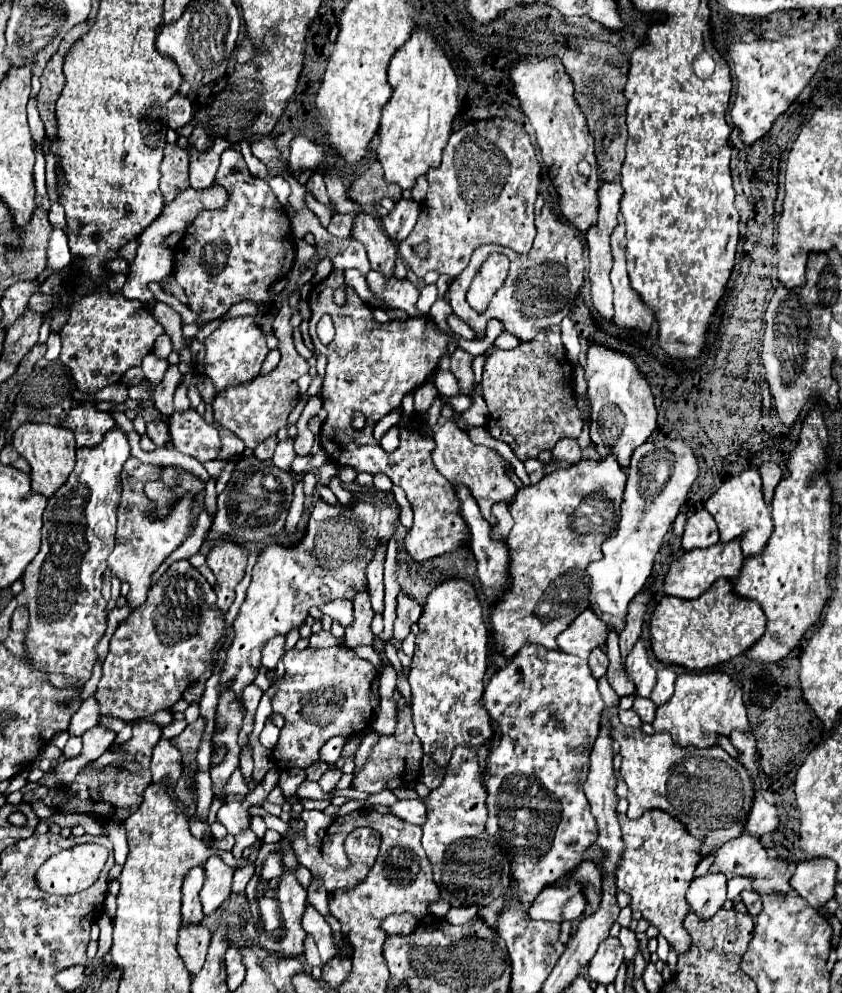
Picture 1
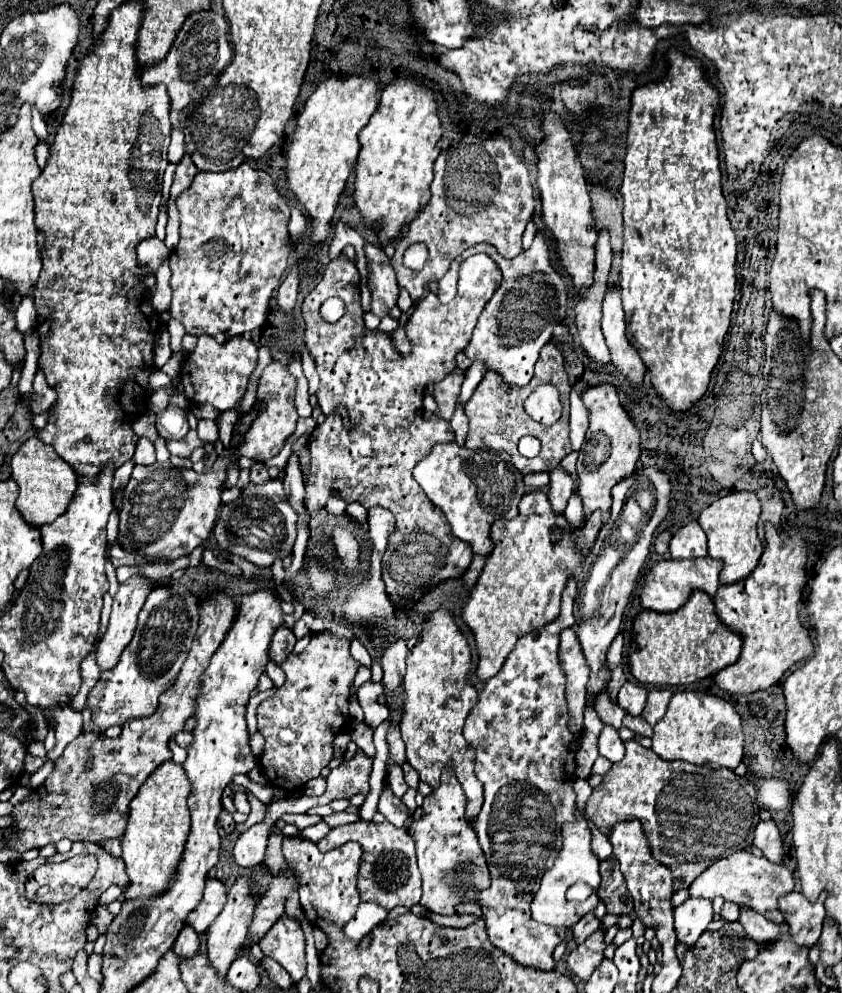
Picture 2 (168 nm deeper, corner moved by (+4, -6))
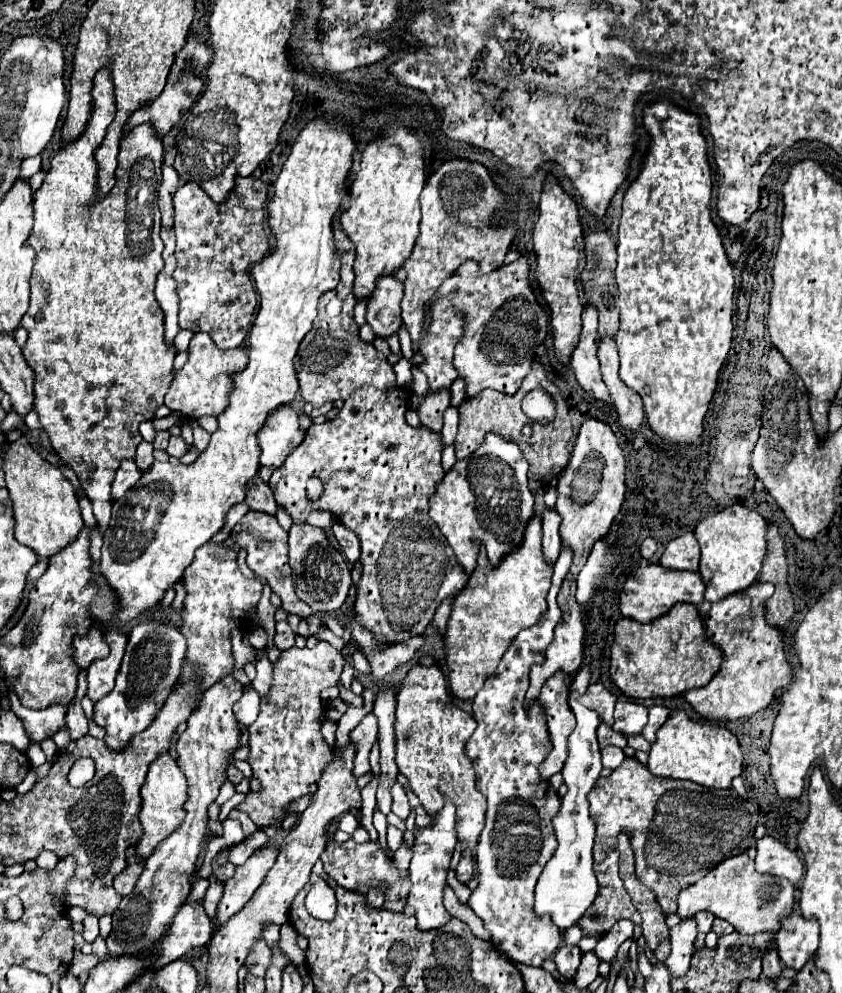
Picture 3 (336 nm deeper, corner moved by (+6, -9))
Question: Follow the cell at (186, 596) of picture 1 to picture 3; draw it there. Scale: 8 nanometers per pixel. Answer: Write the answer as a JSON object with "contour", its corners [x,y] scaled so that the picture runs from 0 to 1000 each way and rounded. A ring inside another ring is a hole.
{"contour":[[[167,625],[158,631],[144,674],[137,684],[137,694],[120,702],[110,712],[110,726],[127,736],[122,744],[127,752],[139,756],[141,752],[148,752],[160,738],[179,730],[184,718],[191,714],[191,708],[198,704],[213,684],[220,656],[222,646],[210,629]]]}

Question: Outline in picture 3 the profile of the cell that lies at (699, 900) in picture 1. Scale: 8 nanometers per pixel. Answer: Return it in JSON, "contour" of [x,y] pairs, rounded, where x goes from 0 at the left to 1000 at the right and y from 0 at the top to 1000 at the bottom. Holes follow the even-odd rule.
{"contour":[[[825,923],[809,925],[806,932],[797,934],[797,960],[790,966],[790,972],[795,974],[799,984],[809,984],[816,980],[823,958],[825,958],[825,944],[828,944],[828,927]]]}

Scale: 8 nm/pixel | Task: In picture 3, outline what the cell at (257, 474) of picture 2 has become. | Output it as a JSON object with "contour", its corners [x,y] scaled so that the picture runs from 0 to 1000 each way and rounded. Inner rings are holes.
{"contour":[[[303,478],[296,484],[293,494],[296,496],[291,498],[291,507],[298,513],[303,513],[303,515],[317,515],[317,517],[327,517],[329,515],[329,507],[327,507],[324,494],[322,494],[322,490],[308,478]]]}

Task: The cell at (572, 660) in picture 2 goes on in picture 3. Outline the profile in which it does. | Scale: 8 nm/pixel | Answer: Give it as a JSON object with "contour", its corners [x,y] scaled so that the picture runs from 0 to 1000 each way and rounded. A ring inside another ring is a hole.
{"contour":[[[662,676],[652,682],[643,694],[643,708],[647,708],[647,718],[652,720],[652,740],[657,744],[657,756],[643,770],[643,782],[654,784],[662,776],[669,774],[673,756],[676,756],[676,740],[683,732],[683,720],[673,708],[676,684],[671,676]]]}

